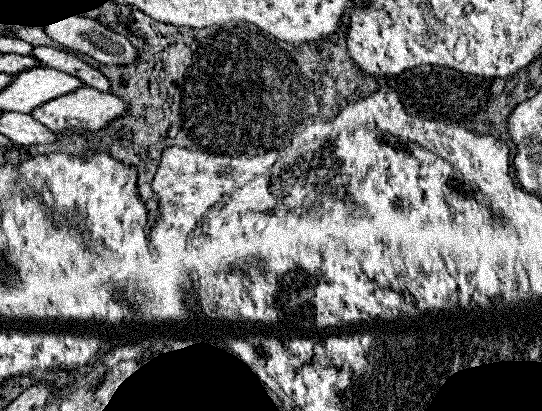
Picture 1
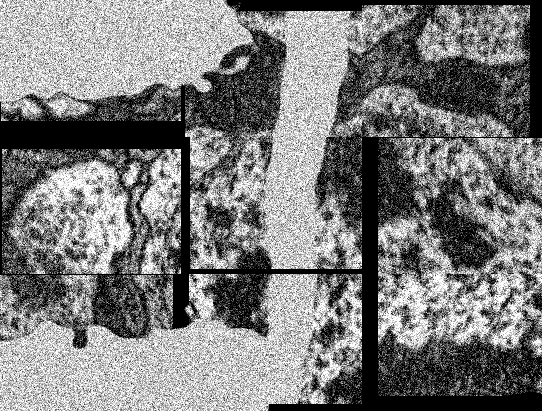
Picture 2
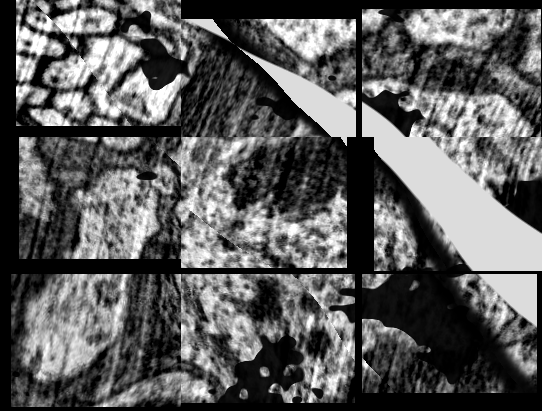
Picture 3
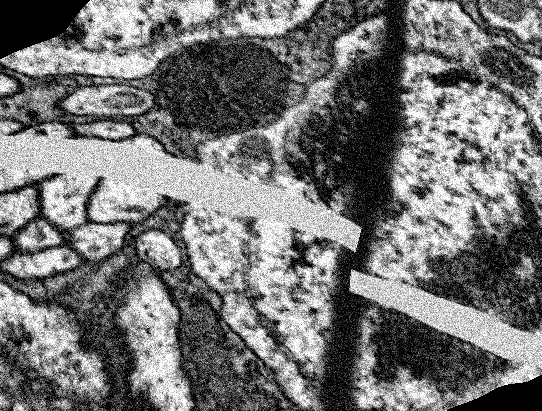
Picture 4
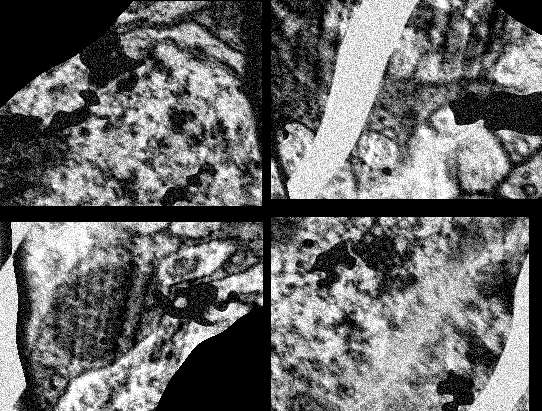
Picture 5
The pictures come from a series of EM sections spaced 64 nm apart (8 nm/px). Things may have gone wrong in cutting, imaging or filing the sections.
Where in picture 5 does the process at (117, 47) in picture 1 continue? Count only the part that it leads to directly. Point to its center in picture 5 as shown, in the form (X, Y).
(187, 263)

